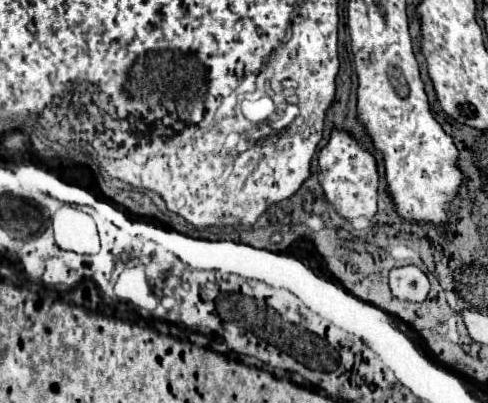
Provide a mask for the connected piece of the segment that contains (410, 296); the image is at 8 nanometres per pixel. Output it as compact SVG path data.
M407 265L407 267L399 267L399 269L391 269L389 287L397 299L421 303L427 299L429 279L419 267Z

